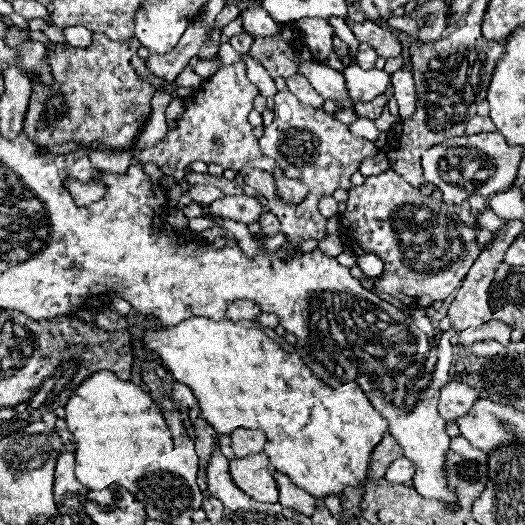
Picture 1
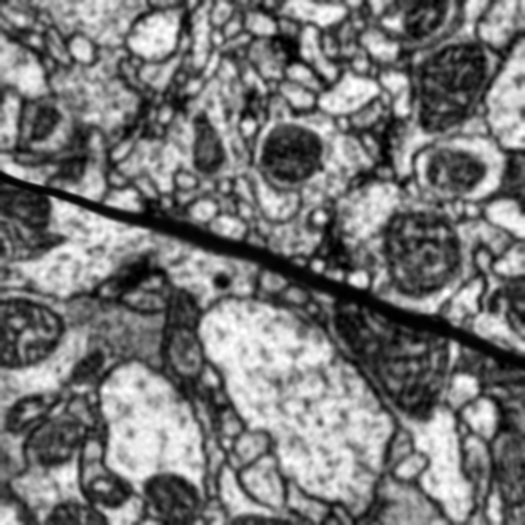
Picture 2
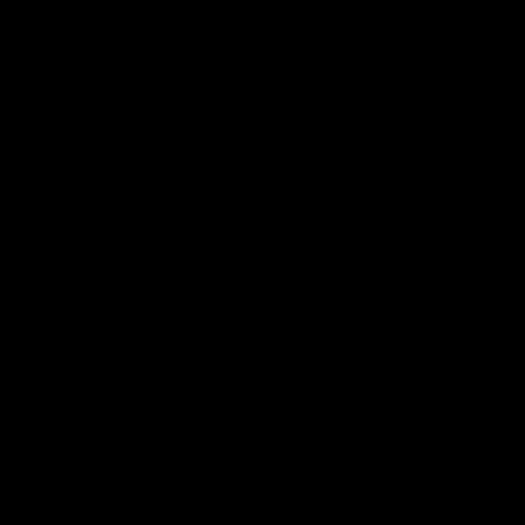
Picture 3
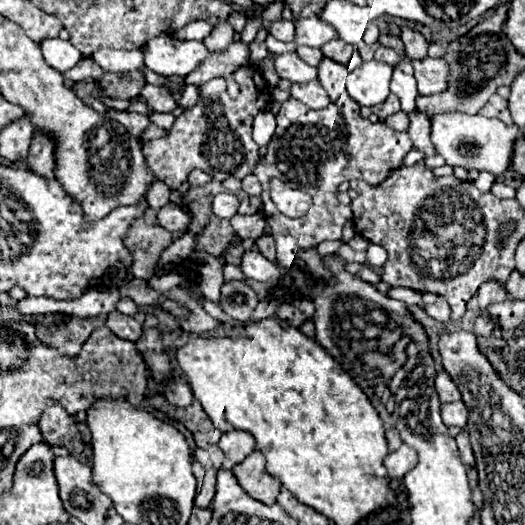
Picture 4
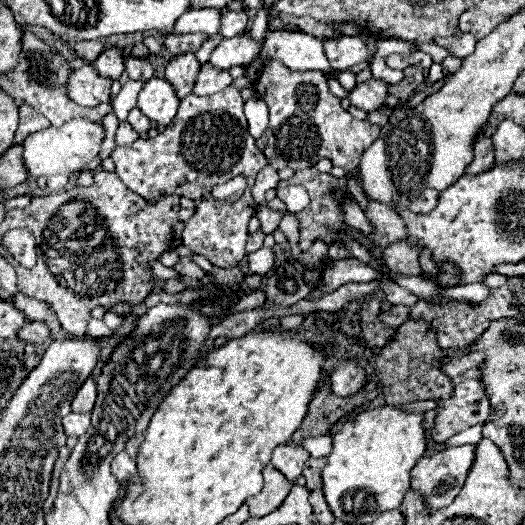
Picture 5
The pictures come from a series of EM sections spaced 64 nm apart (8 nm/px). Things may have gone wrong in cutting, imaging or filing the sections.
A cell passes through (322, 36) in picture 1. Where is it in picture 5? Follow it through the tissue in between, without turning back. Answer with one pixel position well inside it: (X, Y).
(179, 73)

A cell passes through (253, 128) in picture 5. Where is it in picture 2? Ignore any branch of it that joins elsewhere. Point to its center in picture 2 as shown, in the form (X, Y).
(249, 128)

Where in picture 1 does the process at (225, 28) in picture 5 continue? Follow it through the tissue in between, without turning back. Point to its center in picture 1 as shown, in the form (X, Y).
(257, 21)

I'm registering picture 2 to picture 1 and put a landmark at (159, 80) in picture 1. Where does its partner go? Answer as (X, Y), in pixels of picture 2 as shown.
(152, 83)

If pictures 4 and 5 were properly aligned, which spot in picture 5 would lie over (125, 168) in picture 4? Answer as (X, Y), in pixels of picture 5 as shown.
(395, 157)

